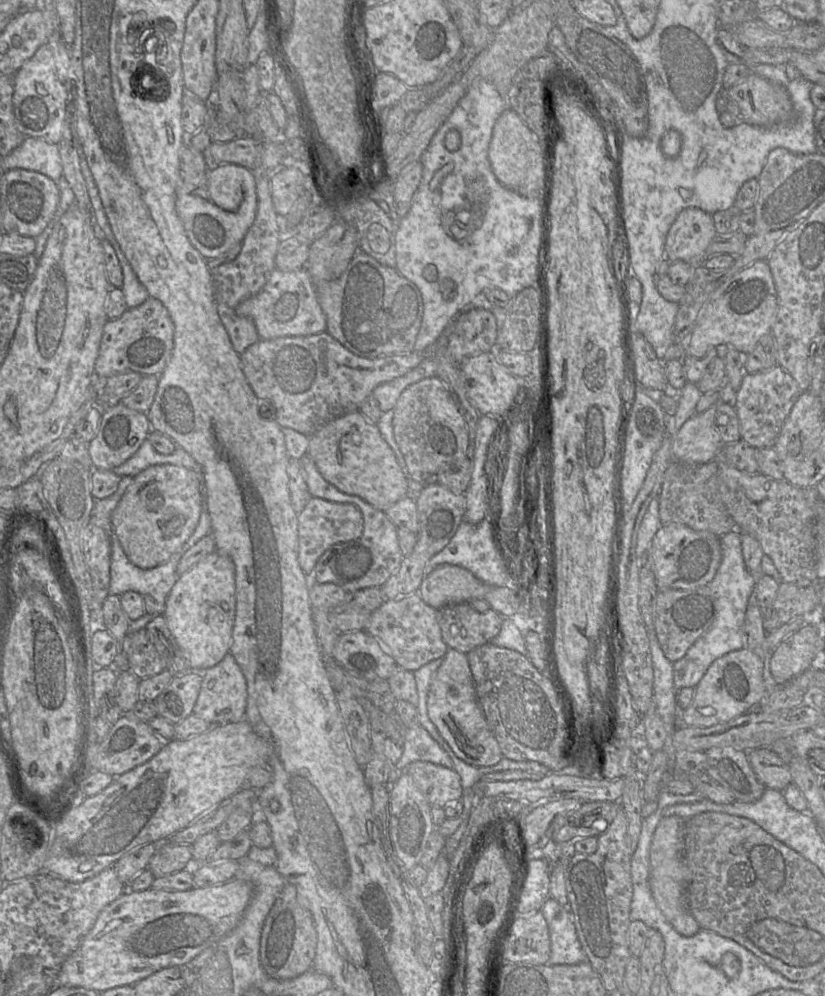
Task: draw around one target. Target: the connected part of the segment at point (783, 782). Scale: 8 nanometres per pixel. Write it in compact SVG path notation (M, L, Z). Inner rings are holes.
M759 747L747 752L749 763L766 786L782 791L792 783L788 765L770 747Z

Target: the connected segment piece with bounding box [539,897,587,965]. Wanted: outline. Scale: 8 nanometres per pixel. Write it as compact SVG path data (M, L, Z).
M548 897L539 910L548 926L550 957L546 964L578 964L587 961L572 921L572 910L567 912L555 899Z

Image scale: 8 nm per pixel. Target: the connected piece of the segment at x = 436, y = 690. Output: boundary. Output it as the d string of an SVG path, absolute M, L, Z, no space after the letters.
M448 648L442 659L429 688L428 716L458 758L476 767L493 766L503 755L478 701L467 654Z

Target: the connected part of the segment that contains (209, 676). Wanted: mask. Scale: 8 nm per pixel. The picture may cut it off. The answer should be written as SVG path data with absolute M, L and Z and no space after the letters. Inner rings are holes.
M227 653L218 664L201 673L202 683L193 707L193 714L211 723L213 726L246 720L247 684L245 676L234 656Z

